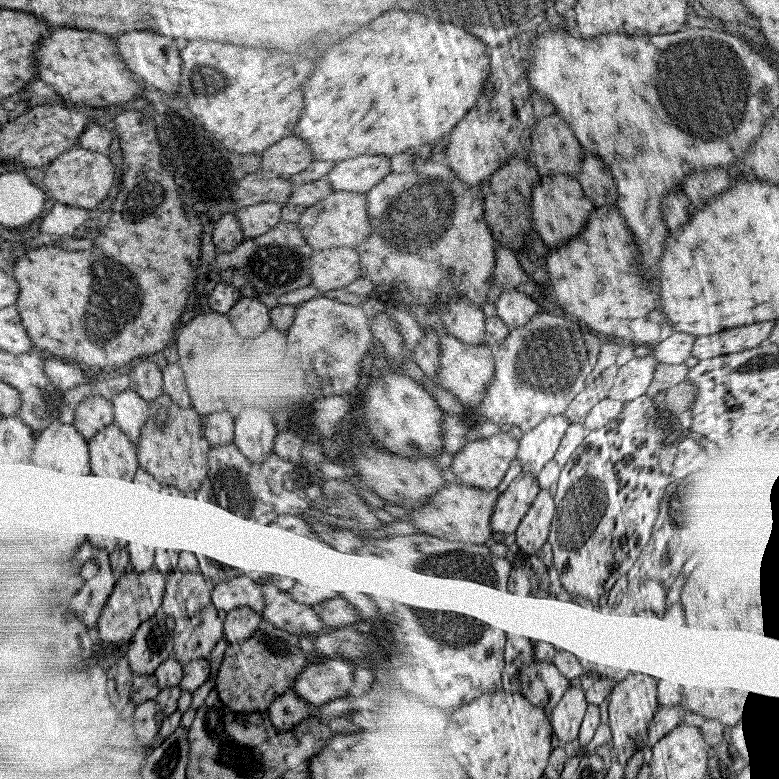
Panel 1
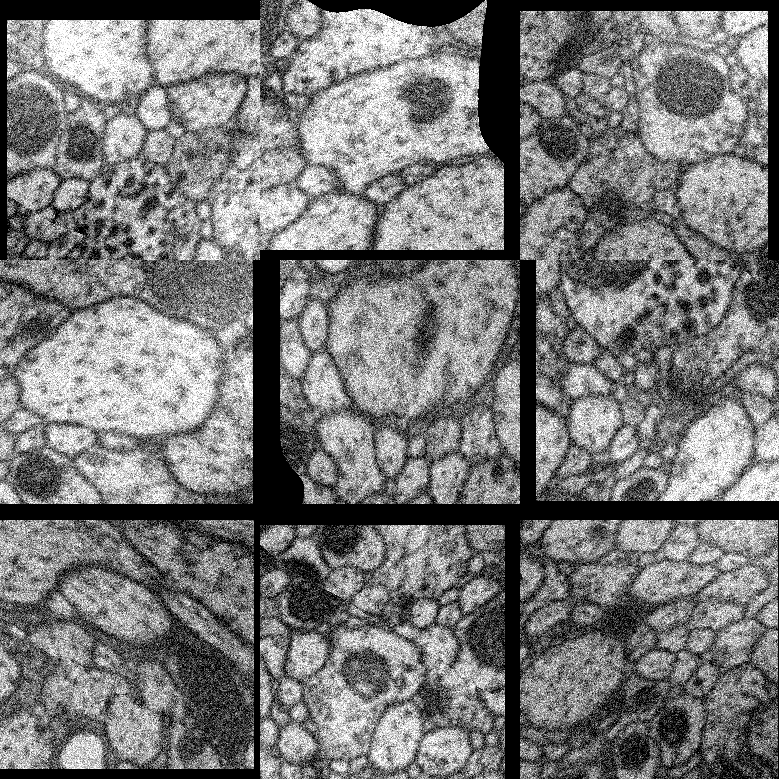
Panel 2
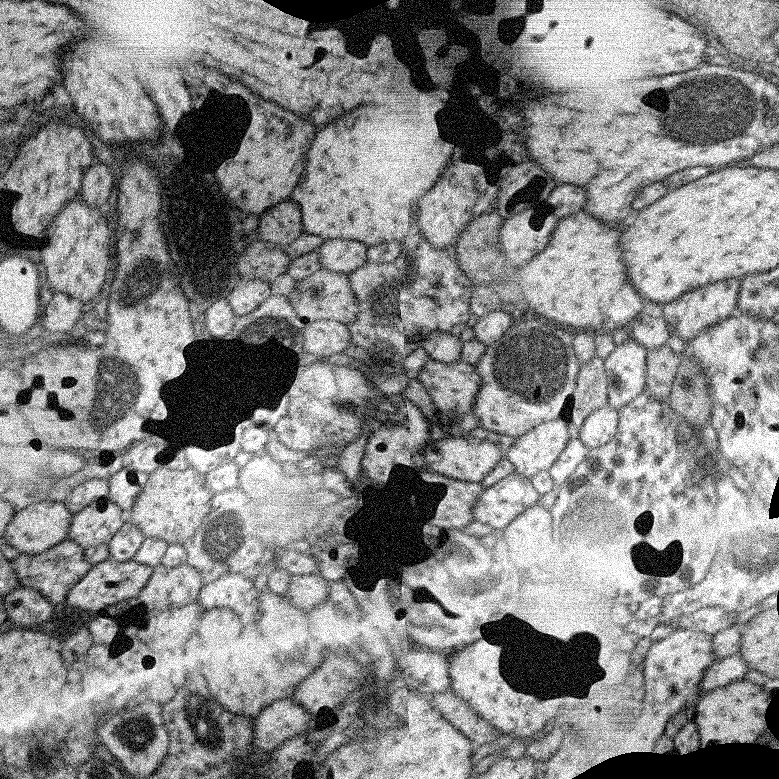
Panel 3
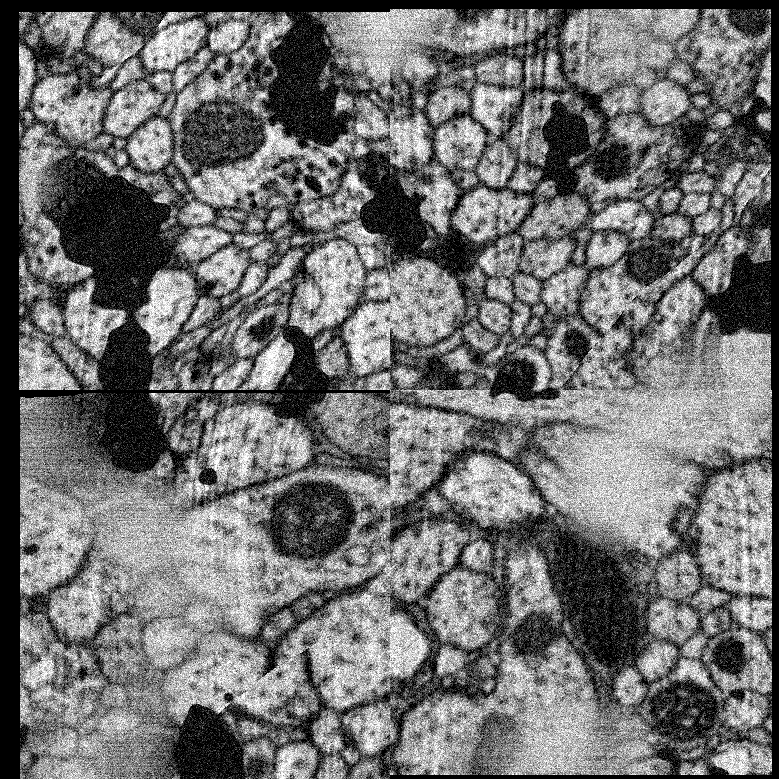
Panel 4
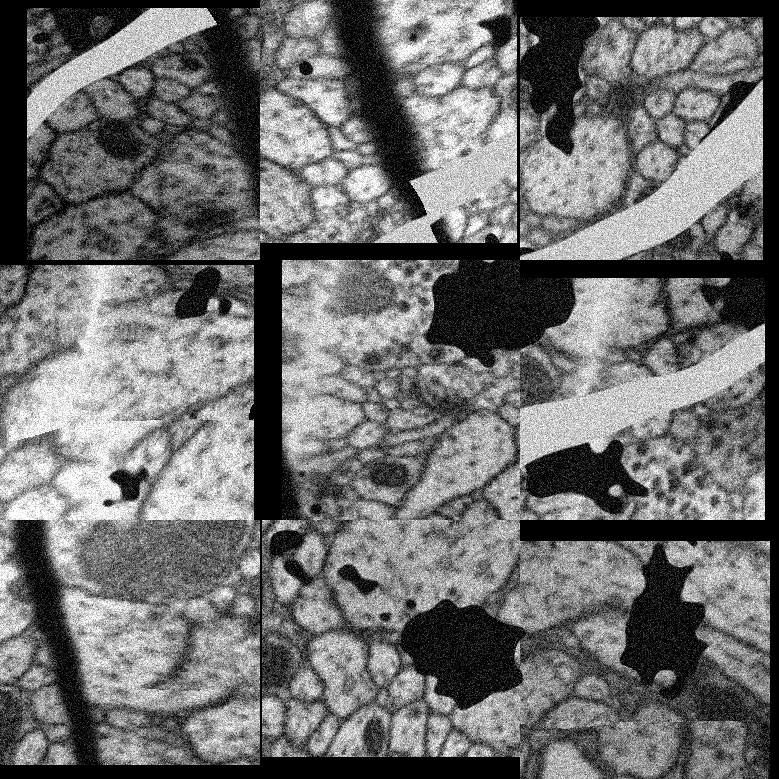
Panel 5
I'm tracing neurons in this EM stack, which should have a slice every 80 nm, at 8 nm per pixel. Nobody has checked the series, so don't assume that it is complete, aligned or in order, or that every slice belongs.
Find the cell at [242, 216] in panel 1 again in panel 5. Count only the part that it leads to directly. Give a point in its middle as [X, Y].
[29, 752]

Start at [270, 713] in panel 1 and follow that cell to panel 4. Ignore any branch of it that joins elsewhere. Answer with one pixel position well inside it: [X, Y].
[660, 358]

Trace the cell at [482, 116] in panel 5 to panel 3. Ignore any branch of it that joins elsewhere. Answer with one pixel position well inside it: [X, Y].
[449, 383]

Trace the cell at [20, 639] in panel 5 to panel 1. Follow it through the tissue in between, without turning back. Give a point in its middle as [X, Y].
[286, 158]

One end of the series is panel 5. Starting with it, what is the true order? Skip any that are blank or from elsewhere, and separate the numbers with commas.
5, 2, 4, 3, 1

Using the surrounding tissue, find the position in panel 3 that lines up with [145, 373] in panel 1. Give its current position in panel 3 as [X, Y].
[142, 449]

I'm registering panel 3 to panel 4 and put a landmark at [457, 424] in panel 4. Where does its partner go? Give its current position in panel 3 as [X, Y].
[90, 22]

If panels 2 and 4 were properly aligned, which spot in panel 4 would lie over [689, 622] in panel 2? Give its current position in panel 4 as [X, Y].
[517, 270]

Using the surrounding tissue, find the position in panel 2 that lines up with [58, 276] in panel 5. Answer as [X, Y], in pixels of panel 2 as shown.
[354, 17]

